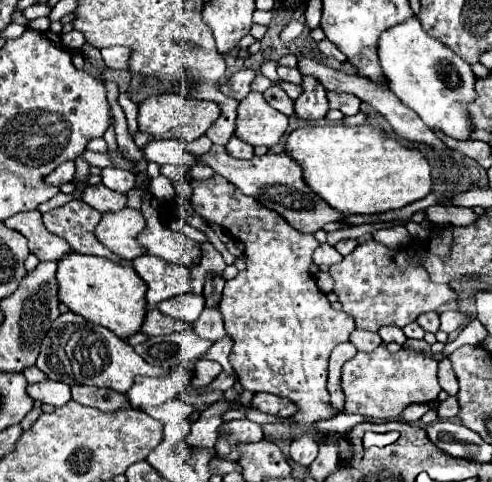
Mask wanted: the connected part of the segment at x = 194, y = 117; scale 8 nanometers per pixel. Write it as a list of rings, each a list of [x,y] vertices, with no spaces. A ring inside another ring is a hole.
[[[162,94],[152,96],[138,104],[138,124],[142,132],[152,134],[154,138],[178,138],[180,142],[192,142],[206,134],[206,130],[214,124],[214,120],[220,116],[220,106],[216,102],[208,100],[182,100],[178,94]]]

